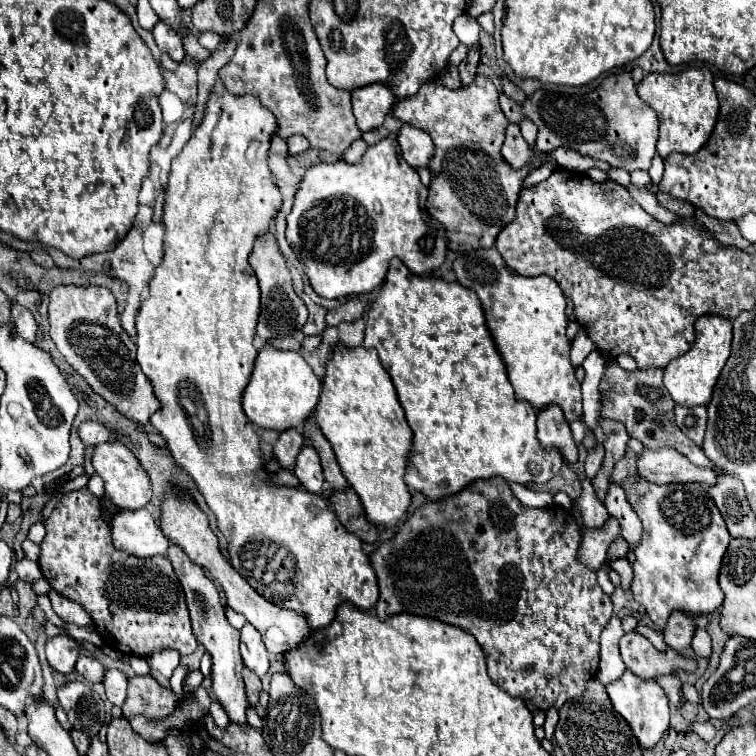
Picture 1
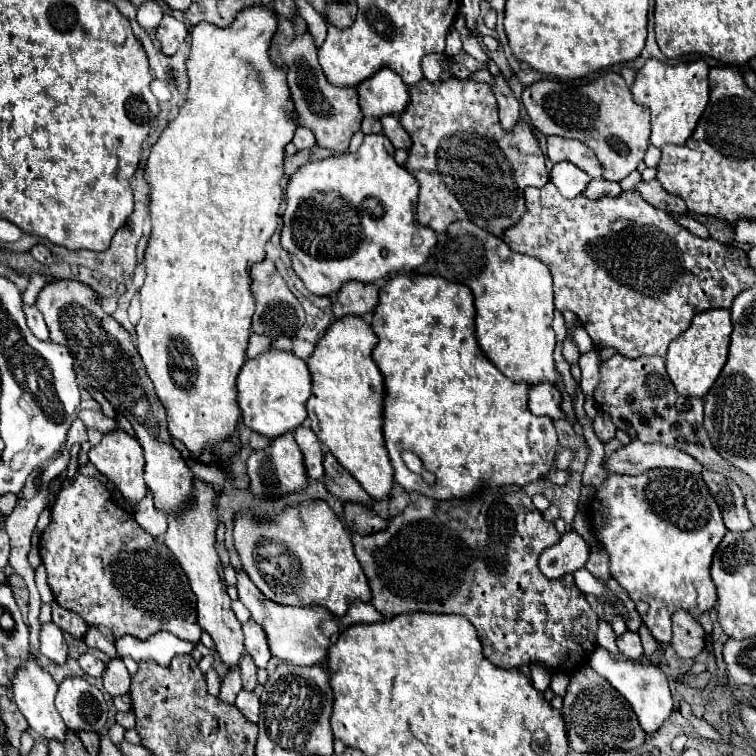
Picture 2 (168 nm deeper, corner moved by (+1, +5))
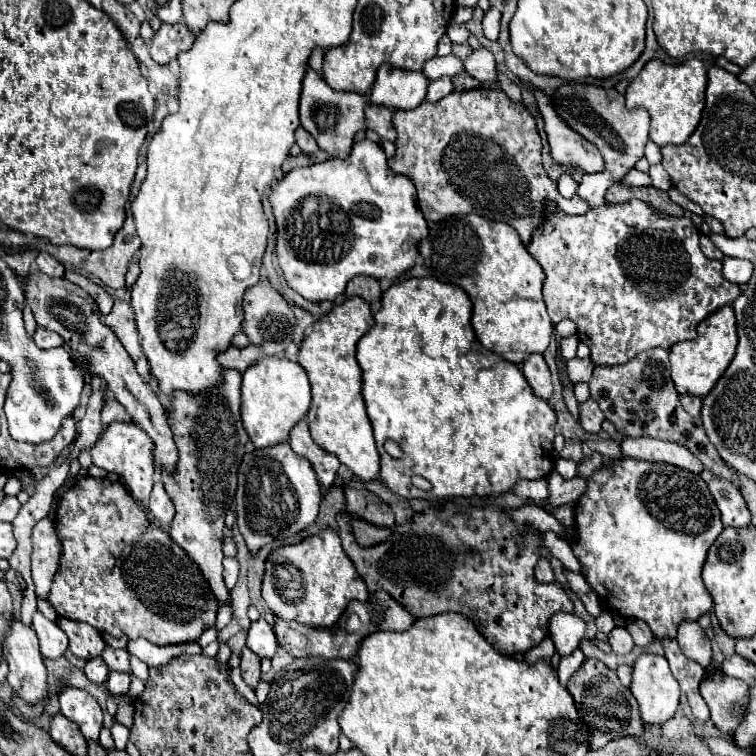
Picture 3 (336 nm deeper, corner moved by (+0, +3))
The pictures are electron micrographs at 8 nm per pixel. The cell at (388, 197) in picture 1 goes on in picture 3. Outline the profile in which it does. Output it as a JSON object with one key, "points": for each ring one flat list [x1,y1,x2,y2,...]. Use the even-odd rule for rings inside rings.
{"points":[[361,140,361,142,355,142,353,144,353,150,351,154,345,158,345,160,337,160,337,158,329,158,325,162,319,162,319,164,313,164,313,166,303,166,303,168,293,168,271,192,269,196,271,204,273,204,273,214,275,214,275,220,277,220,277,258,279,258,279,266,283,270,283,276,287,280,287,284,297,292,301,294,303,298,311,300,311,302,323,302,323,300,335,300,337,296,341,296,345,292,345,286,347,282,353,278,353,276,361,276,361,274,367,274,371,278,387,278,387,280,395,280,399,278,401,274,405,274,407,270,411,270,415,266,415,260,419,258,419,242,423,238,427,238,429,234,429,228,427,228,427,222,421,214,421,210,417,208,417,202,415,202,415,186,413,182,407,178,407,176,401,176,401,174,395,174,389,164,387,164,387,156,383,152,383,148,377,144,377,142,371,142,371,140]]}

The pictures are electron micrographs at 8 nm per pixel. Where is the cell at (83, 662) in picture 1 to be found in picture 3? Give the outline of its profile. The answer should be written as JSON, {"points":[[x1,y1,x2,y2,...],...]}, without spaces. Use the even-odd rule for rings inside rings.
{"points":[[93,658,85,664,85,674,91,682,97,682,97,684,103,684,107,680,107,674,109,674,109,668,107,664,103,662,103,658]]}

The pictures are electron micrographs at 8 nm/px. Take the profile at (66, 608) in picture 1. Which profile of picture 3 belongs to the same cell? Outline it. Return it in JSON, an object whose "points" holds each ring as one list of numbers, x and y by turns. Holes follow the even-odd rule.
{"points":[[61,616,57,618,57,626,69,636,69,650,77,658,91,660,95,656,101,656,101,652,105,648,105,640,93,626,87,626,85,622,61,618]]}

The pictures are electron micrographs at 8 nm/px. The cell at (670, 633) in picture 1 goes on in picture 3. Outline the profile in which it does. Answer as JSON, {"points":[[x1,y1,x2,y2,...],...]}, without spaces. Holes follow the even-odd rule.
{"points":[[685,620,679,624,677,644,687,658,695,660,703,668,707,668,711,664,711,642,709,642,705,630,697,622]]}

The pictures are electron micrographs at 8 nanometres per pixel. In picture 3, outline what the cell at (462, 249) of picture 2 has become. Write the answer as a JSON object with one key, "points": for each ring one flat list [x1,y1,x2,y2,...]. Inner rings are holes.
{"points":[[467,214,455,220,441,220,419,246,433,276,461,286,473,302,473,328,483,348,521,366,531,354,549,348,553,322,543,302,543,270,525,250,517,232,503,222,489,222,483,216]]}

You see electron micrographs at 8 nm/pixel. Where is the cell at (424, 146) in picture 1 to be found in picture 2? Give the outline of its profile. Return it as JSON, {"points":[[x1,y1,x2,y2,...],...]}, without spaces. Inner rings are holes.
{"points":[[382,116,380,122,382,122,382,132,394,144,394,148,404,148,404,150,410,148,410,136,402,128,402,124,398,122,396,116]]}

